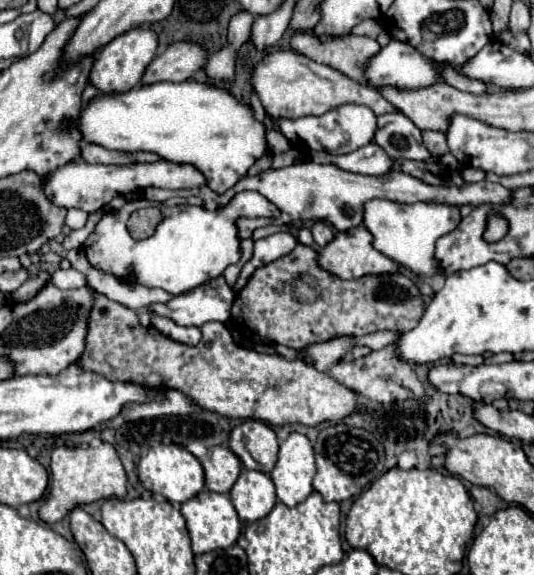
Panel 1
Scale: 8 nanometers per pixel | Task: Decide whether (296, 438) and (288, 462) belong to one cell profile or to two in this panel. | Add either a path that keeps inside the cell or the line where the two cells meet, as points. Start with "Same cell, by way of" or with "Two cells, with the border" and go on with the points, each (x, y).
Same cell, by way of (302, 447)

